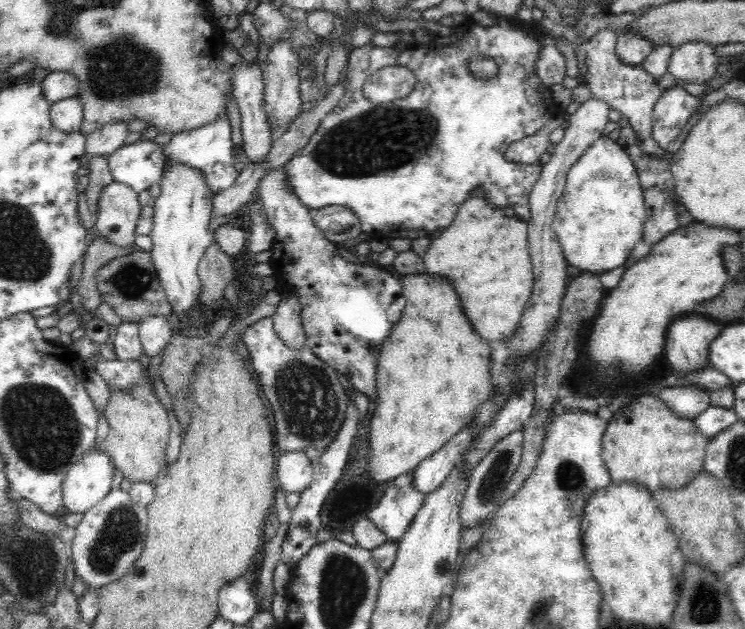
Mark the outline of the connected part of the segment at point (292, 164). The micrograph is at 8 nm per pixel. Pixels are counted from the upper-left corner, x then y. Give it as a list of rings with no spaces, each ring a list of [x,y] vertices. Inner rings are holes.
[[[493,25],[492,27],[470,26],[470,34],[463,40],[458,40],[455,44],[449,42],[448,38],[440,45],[440,38],[438,44],[410,44],[405,50],[395,50],[392,47],[378,47],[373,43],[368,43],[360,49],[350,50],[349,60],[347,62],[347,71],[345,77],[345,94],[342,96],[340,102],[325,117],[321,120],[320,126],[316,128],[316,132],[312,134],[310,142],[298,150],[292,160],[288,160],[282,167],[286,169],[286,179],[291,185],[291,189],[295,191],[296,197],[300,199],[308,207],[314,211],[320,207],[328,205],[342,205],[352,209],[352,212],[360,219],[361,232],[365,232],[370,238],[377,239],[410,239],[429,238],[435,232],[443,232],[452,224],[452,218],[456,218],[456,210],[464,204],[466,198],[472,198],[470,194],[480,194],[489,205],[498,210],[504,210],[508,206],[514,208],[515,216],[522,222],[530,220],[530,207],[528,204],[529,194],[536,180],[540,176],[543,165],[540,163],[524,164],[517,162],[510,162],[504,158],[506,149],[512,142],[516,142],[525,136],[532,136],[536,134],[544,123],[551,118],[563,115],[564,109],[560,108],[553,100],[553,93],[549,87],[542,84],[540,78],[535,71],[535,64],[541,49],[542,44],[537,40],[531,38],[525,30],[519,27],[503,28],[502,26]],[[472,55],[482,55],[490,57],[496,61],[500,72],[494,78],[486,78],[486,80],[476,80],[467,71],[467,62]],[[400,65],[410,69],[416,77],[416,86],[414,91],[405,98],[394,100],[393,102],[386,102],[384,104],[374,104],[363,96],[363,82],[366,75],[375,73],[379,68],[385,66]]]

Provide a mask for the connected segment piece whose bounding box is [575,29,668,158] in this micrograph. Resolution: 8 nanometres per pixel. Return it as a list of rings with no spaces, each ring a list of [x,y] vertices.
[[[603,29],[575,49],[579,80],[590,88],[591,99],[608,103],[609,108],[618,110],[622,117],[628,118],[640,150],[647,152],[650,158],[663,158],[668,155],[658,146],[652,134],[653,108],[663,93],[657,85],[657,79],[648,74],[641,64],[638,66],[625,65],[617,57],[615,48],[618,35],[617,32]]]

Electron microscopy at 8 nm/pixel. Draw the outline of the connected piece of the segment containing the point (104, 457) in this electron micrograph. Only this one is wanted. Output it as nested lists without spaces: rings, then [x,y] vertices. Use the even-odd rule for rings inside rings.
[[[90,447],[64,480],[62,512],[84,514],[96,506],[107,496],[116,475],[111,456],[103,448]]]

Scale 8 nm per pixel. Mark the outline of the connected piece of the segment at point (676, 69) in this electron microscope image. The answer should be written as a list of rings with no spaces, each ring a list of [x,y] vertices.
[[[697,40],[696,42],[680,43],[673,47],[672,54],[668,61],[668,73],[677,81],[686,84],[702,84],[706,80],[712,79],[716,74],[720,57],[716,55],[716,44]]]

